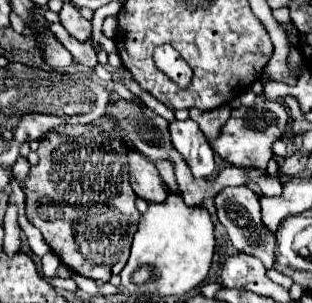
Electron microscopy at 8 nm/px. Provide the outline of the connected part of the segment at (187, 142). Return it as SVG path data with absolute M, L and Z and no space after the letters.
M192 119L170 123L172 143L184 155L194 177L210 177L214 173L214 151L208 145L198 123Z

